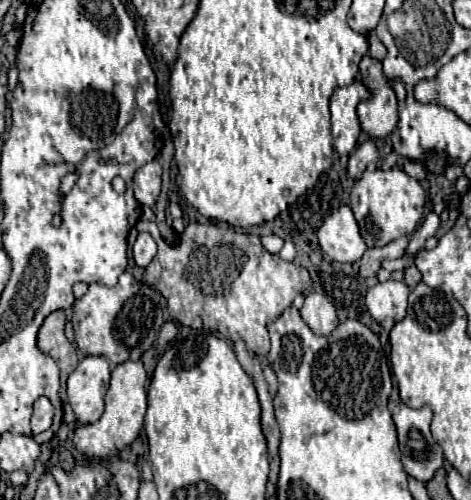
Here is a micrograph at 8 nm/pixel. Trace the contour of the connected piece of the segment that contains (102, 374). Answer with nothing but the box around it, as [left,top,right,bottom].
[67,356,111,424]

